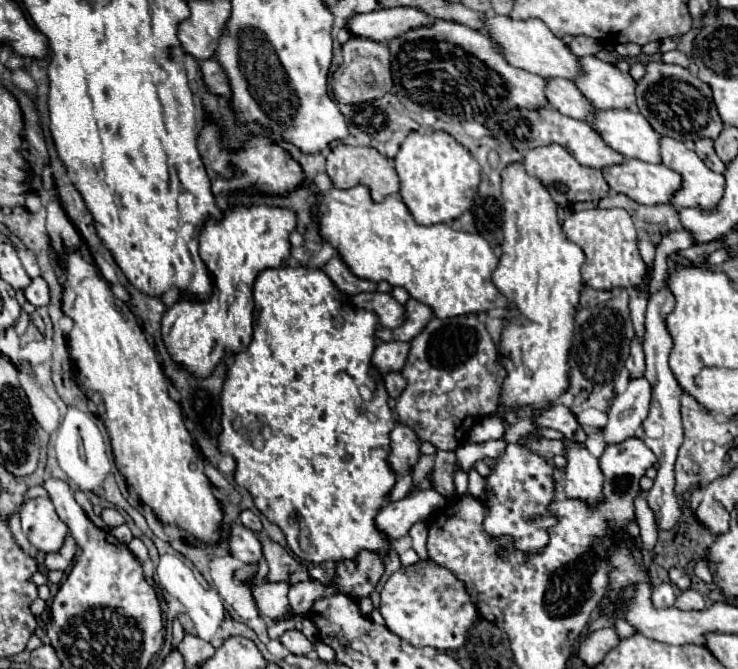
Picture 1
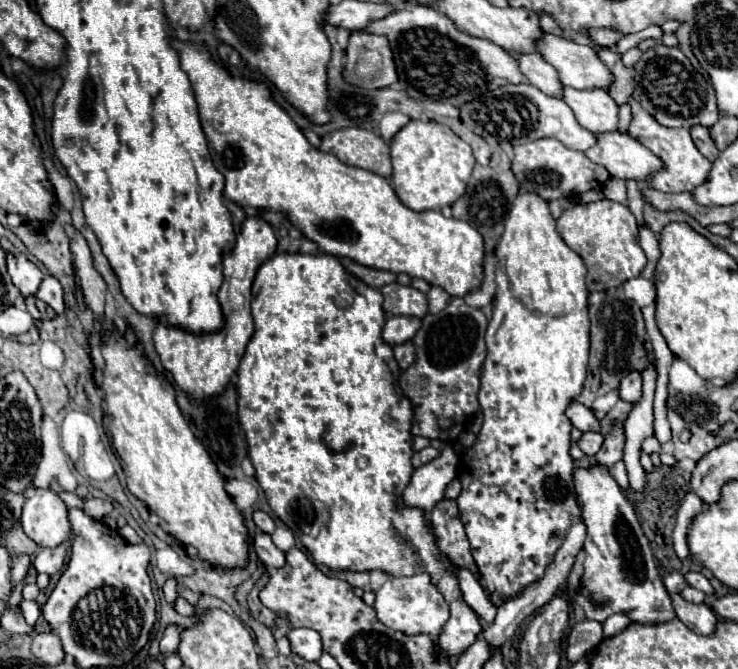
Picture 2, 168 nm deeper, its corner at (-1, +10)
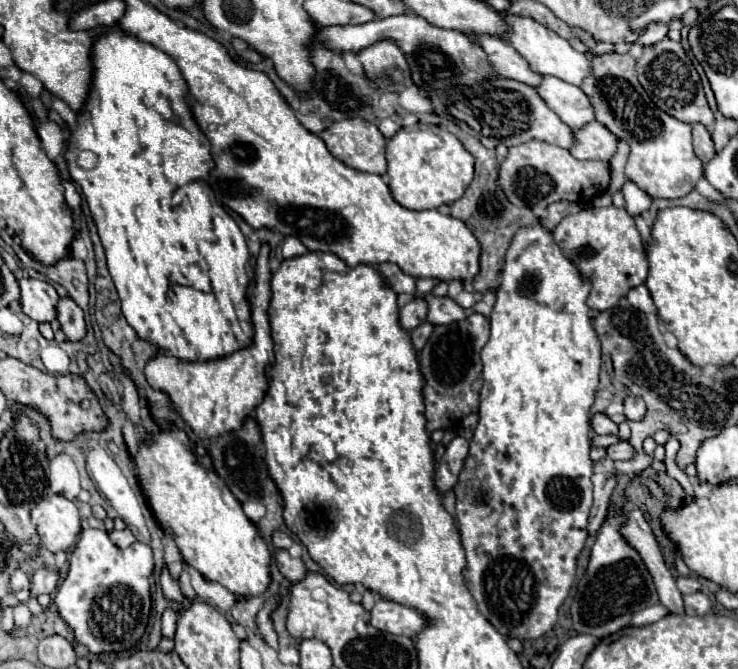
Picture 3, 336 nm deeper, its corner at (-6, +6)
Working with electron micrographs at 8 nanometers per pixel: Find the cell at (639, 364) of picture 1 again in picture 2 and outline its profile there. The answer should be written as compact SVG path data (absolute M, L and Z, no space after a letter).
M631 372L621 380L619 396L621 400L631 402L631 404L637 404L641 400L641 374L639 372Z

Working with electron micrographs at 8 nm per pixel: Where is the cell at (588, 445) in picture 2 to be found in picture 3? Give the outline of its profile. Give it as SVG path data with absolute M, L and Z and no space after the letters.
M616 442L606 448L606 458L614 460L614 462L628 460L628 458L632 458L632 454L634 454L634 448L630 446L630 442Z

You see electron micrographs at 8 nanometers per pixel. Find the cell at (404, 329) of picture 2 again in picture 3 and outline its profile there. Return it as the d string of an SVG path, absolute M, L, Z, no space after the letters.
M414 298L412 302L408 302L402 310L400 310L400 326L406 330L406 332L412 332L414 328L418 328L424 318L426 318L426 304L424 300L420 298Z

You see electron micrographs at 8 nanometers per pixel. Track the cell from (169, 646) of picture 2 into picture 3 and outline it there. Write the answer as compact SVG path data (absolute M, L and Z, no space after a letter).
M166 610L164 614L162 614L162 634L164 634L164 638L174 638L174 634L176 634L176 620L178 620L178 614L174 612L174 610Z

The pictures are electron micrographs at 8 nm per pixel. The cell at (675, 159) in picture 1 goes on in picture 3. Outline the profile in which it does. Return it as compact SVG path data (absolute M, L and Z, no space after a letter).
M612 52L612 54L594 56L592 72L588 74L588 78L584 80L584 84L580 88L592 100L592 106L596 108L596 120L602 122L612 134L616 134L618 140L628 142L628 146L630 146L630 158L626 162L628 178L632 182L636 182L652 198L682 198L694 190L696 182L700 180L700 176L704 172L704 164L692 148L692 126L668 116L666 112L660 112L660 108L656 108L652 104L652 100L648 100L648 94L644 92L644 88L638 82L634 64L636 62L630 54Z

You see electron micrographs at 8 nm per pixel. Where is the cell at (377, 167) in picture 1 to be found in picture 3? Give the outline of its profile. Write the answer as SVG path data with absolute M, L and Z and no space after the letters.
M340 120L334 122L330 128L326 128L320 138L326 142L330 154L338 160L342 160L346 166L360 170L360 172L372 172L372 174L386 174L386 138L382 132L366 120Z

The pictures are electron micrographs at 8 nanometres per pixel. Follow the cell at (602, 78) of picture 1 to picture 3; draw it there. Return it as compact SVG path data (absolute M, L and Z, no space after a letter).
M504 12L504 16L506 16L506 22L512 26L512 30L504 36L504 40L510 42L528 60L528 64L532 64L532 70L536 70L544 76L556 76L574 86L580 86L584 82L584 78L592 72L590 58L582 52L576 52L568 44L568 40L560 38L556 32L534 22L532 18L520 18L520 16L512 16L508 12Z

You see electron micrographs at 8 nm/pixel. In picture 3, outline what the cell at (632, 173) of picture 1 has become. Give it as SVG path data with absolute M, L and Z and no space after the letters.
M600 122L586 124L576 132L578 144L570 148L572 156L578 160L602 160L610 162L610 158L618 150L618 138Z

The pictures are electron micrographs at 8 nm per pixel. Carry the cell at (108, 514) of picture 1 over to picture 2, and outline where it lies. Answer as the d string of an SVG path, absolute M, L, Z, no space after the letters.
M89 498L89 500L85 500L83 512L87 512L87 516L91 516L91 518L95 518L95 520L101 520L103 516L113 514L113 506L111 506L111 502L107 502L107 500Z

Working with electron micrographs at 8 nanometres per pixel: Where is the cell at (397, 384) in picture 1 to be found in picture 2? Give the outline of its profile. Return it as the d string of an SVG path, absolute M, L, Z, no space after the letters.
M409 340L405 344L397 344L395 346L395 358L397 358L401 370L409 368L413 364L413 360L415 360L415 346L413 346L413 342Z

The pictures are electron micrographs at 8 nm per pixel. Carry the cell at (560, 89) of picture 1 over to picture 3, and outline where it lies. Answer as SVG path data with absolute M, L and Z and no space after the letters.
M476 36L474 40L488 52L488 58L492 60L492 68L496 68L498 76L512 78L534 88L540 86L544 76L534 72L512 44L494 36Z

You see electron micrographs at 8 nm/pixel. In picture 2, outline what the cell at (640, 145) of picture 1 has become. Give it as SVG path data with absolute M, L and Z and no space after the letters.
M563 86L563 102L573 110L577 122L597 134L613 132L617 128L617 104L605 90L577 90Z

